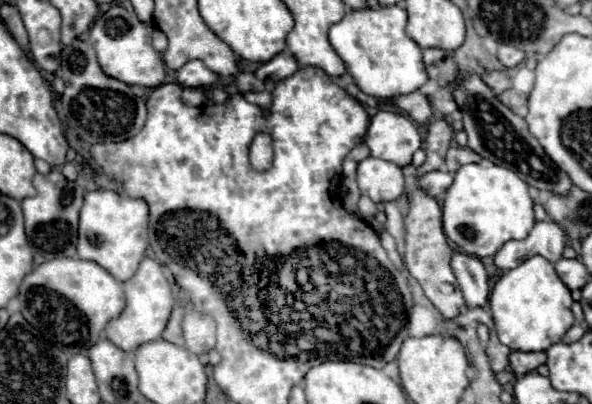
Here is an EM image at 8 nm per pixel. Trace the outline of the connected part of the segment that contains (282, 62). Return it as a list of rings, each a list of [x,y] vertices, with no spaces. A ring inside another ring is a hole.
[[[278,54],[278,56],[274,56],[270,62],[260,64],[260,68],[258,68],[254,74],[256,74],[256,78],[260,78],[260,80],[270,78],[270,80],[278,82],[278,80],[282,80],[282,78],[286,78],[286,76],[292,76],[296,70],[298,70],[298,62],[296,62],[294,58],[288,58],[288,56],[284,56],[284,54]]]

